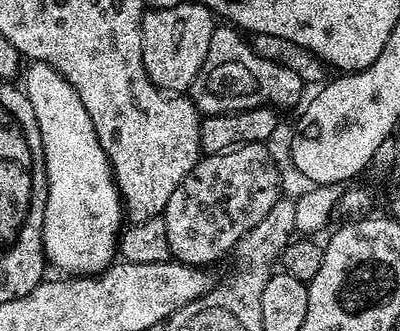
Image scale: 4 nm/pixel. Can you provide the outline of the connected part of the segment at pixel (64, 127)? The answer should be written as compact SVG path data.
M31 62L29 64L30 68L26 71L26 83L24 82L24 90L26 92L26 96L28 97L28 101L32 105L32 113L36 113L36 125L40 129L40 151L46 154L46 208L41 208L40 211L40 234L42 236L42 250L44 252L45 258L49 260L51 264L54 263L56 266L59 267L60 270L66 271L62 273L69 273L71 276L74 277L81 277L84 275L92 275L95 273L101 273L106 270L107 267L111 266L112 260L115 258L113 255L116 255L116 248L119 246L120 243L120 232L123 230L124 227L124 204L122 202L122 197L118 193L118 186L114 184L114 174L112 173L112 169L110 168L110 164L106 162L106 154L104 153L104 149L100 145L100 141L96 137L96 129L92 125L92 117L88 117L88 109L84 109L84 105L78 99L78 94L76 93L76 89L72 89L72 85L68 85L68 81L64 81L64 77L58 72L56 69L52 69L52 65L48 65L47 63L35 63Z

